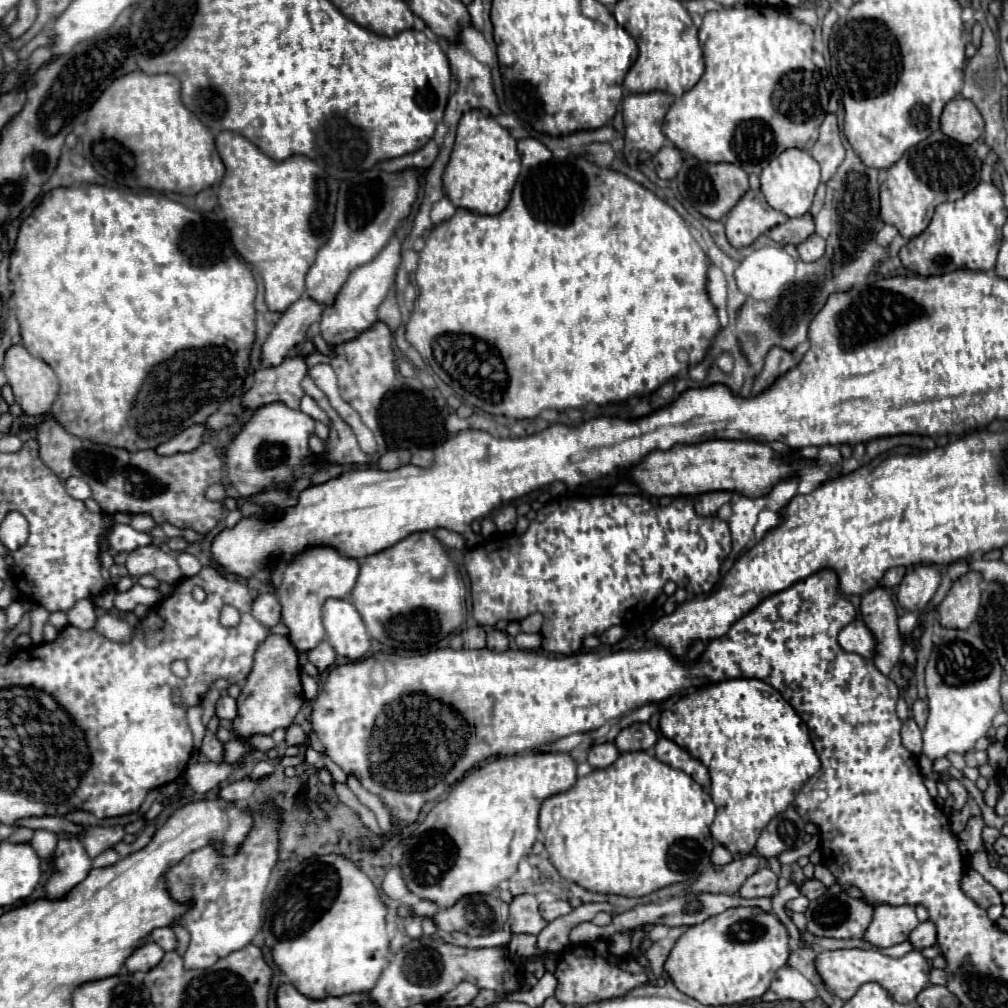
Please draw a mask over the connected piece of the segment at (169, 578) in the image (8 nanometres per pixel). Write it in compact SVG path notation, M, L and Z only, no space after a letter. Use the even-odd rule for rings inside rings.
M153 544L133 550L127 556L125 568L129 576L137 576L137 578L143 574L151 574L159 582L167 582L167 584L177 584L179 580L183 580L183 572L175 556L163 552L159 546Z

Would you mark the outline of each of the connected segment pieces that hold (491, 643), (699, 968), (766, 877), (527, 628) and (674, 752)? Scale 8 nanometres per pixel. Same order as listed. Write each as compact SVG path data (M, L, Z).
M491 630L491 632L487 634L487 648L489 648L489 650L501 652L501 650L505 650L507 646L509 646L509 638L507 638L505 632L501 632L501 630Z
M739 906L687 928L677 940L673 954L669 954L665 968L681 992L701 1004L721 1006L761 998L769 990L775 972L787 964L789 954L789 932L775 912Z
M769 868L757 870L739 888L739 896L745 900L761 898L761 896L775 896L775 894L777 894L777 874Z
M535 613L520 622L521 631L525 633L538 633L541 630L543 616L540 613Z
M661 736L655 744L655 758L673 766L673 768L677 768L677 770L683 770L697 784L701 784L705 790L709 788L711 778L709 778L709 772L705 770L705 766L697 758L693 758L685 748L677 746L673 740Z

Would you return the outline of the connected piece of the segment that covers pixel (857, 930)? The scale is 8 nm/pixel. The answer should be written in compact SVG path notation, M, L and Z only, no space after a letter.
M847 892L821 896L813 900L805 912L807 930L821 938L863 938L873 906L861 898L851 898Z

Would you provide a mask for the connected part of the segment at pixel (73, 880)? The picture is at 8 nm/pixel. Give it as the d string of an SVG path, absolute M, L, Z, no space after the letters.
M59 838L55 850L55 872L45 884L47 898L61 898L61 894L67 894L77 882L87 878L91 868L91 858L79 838Z

